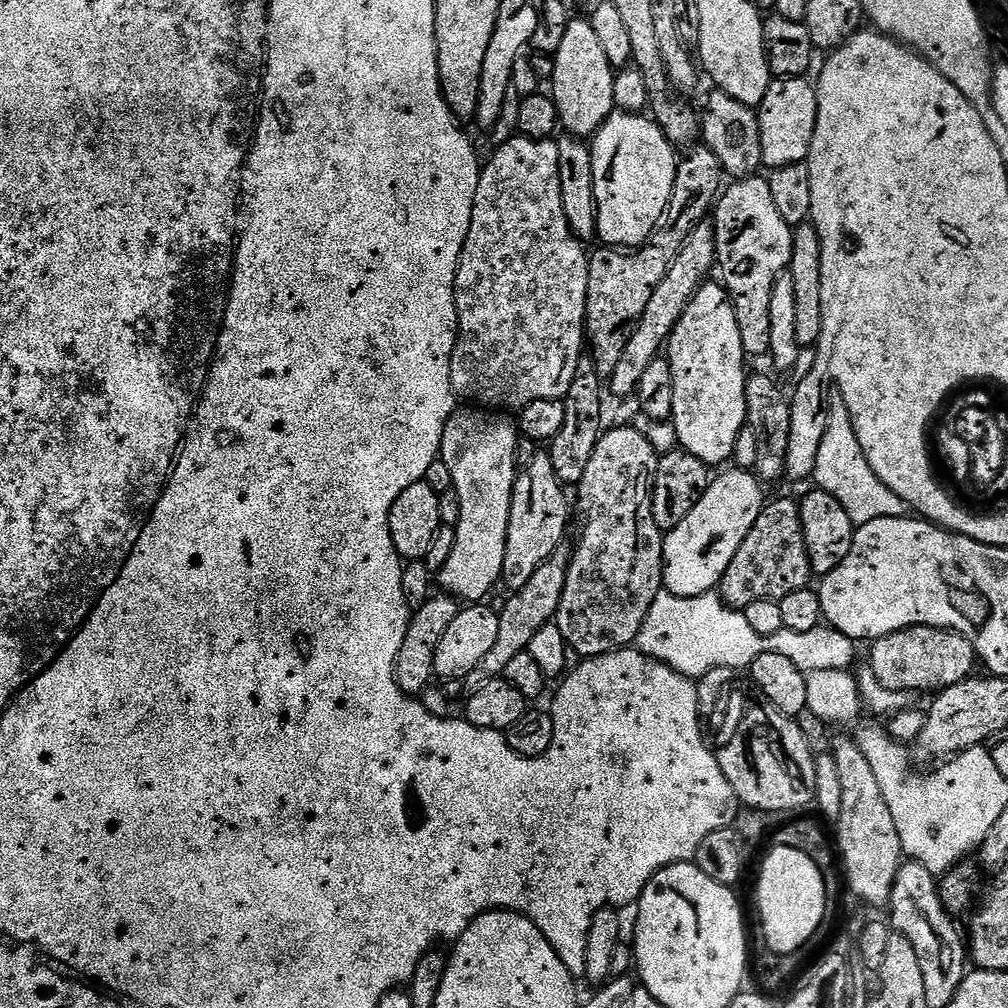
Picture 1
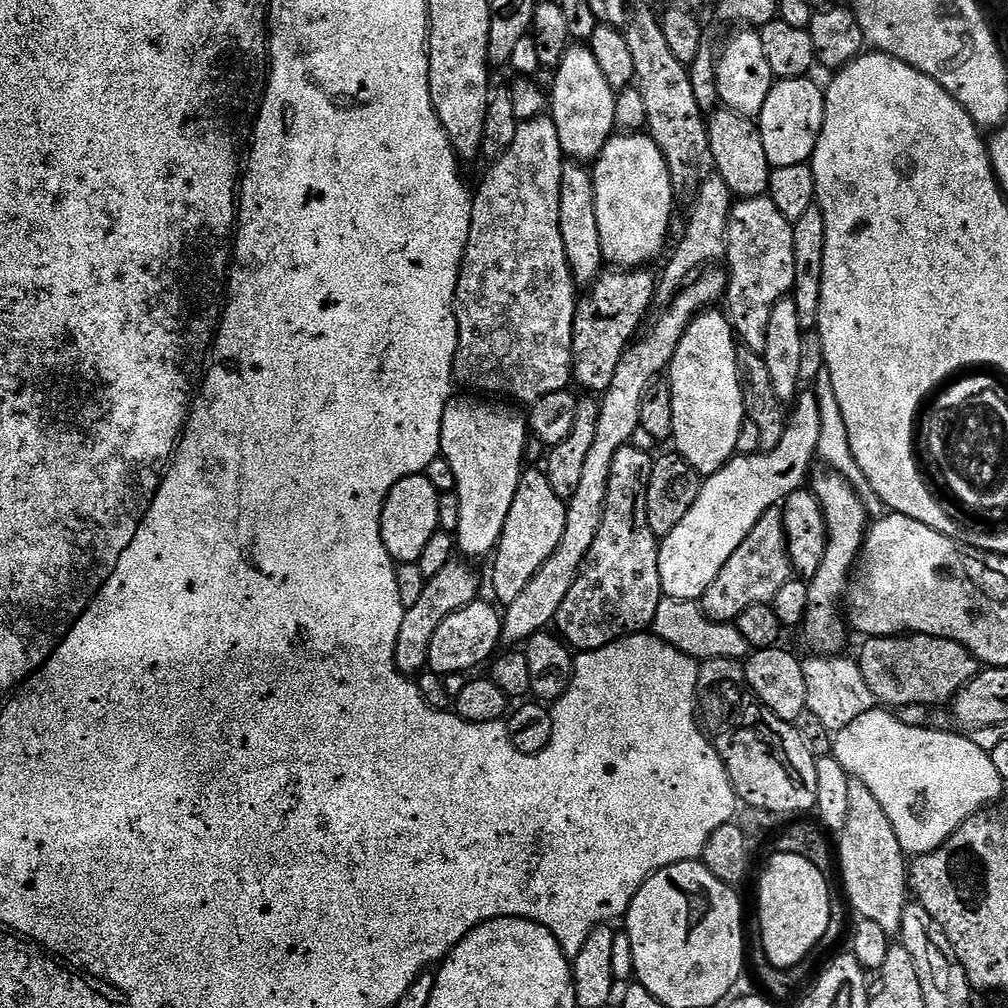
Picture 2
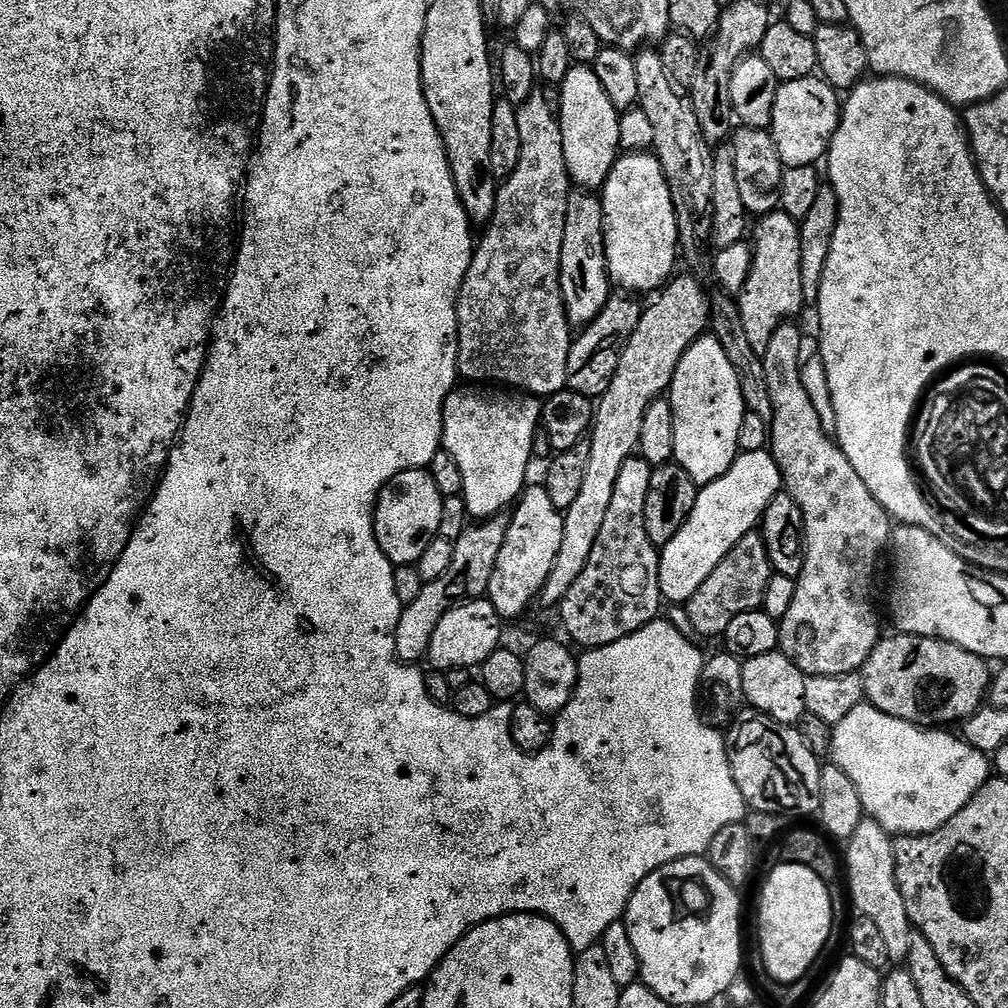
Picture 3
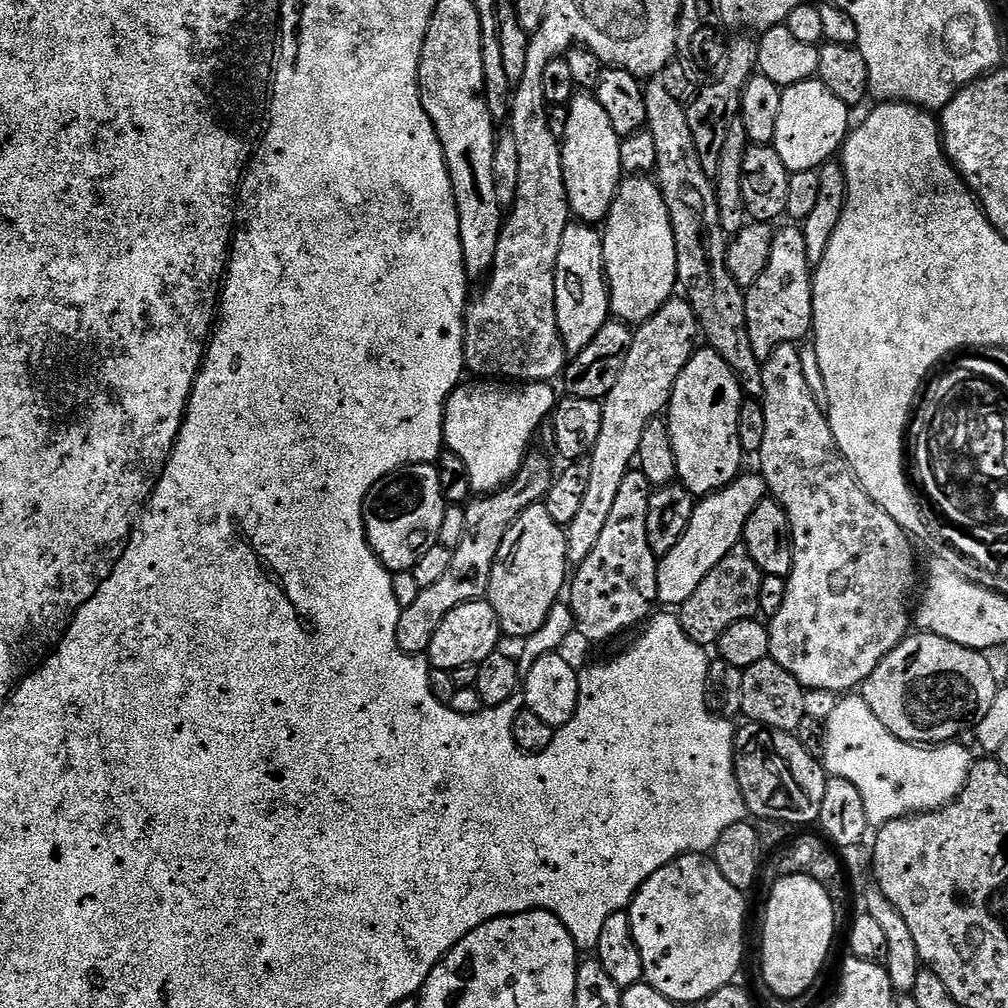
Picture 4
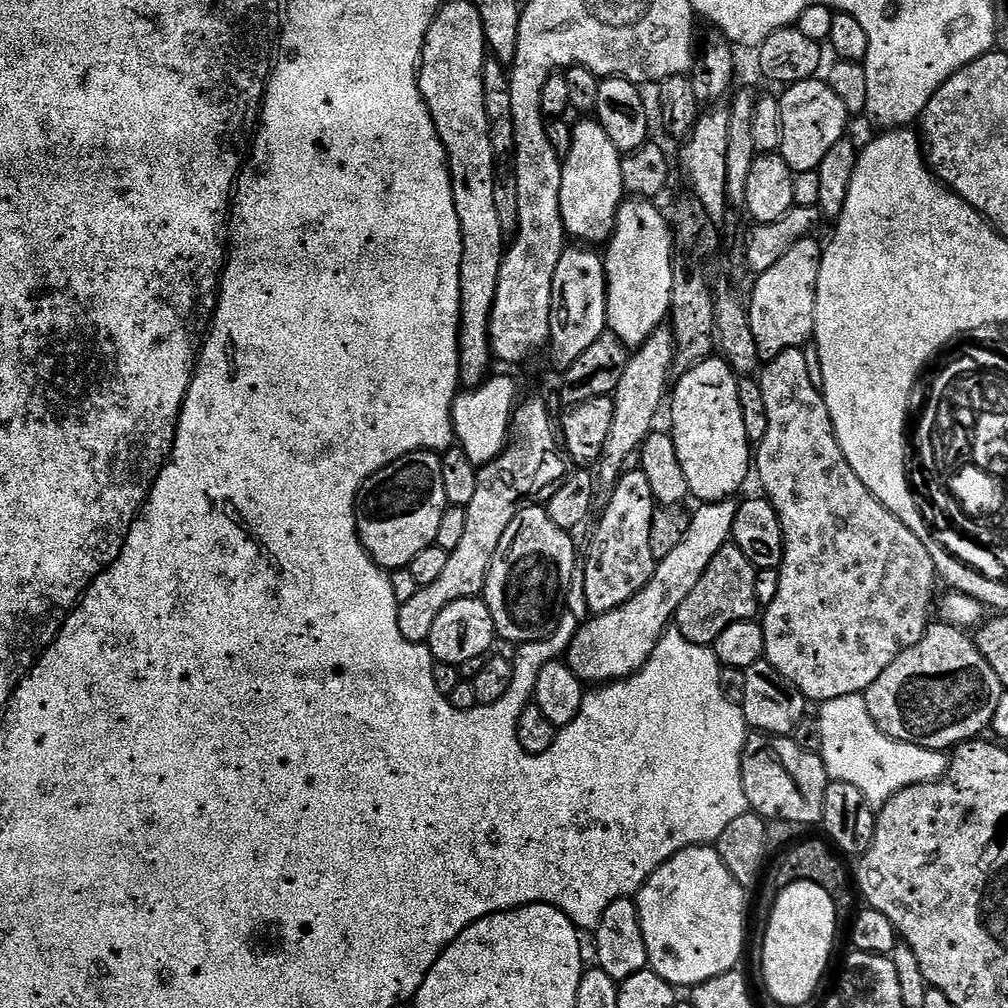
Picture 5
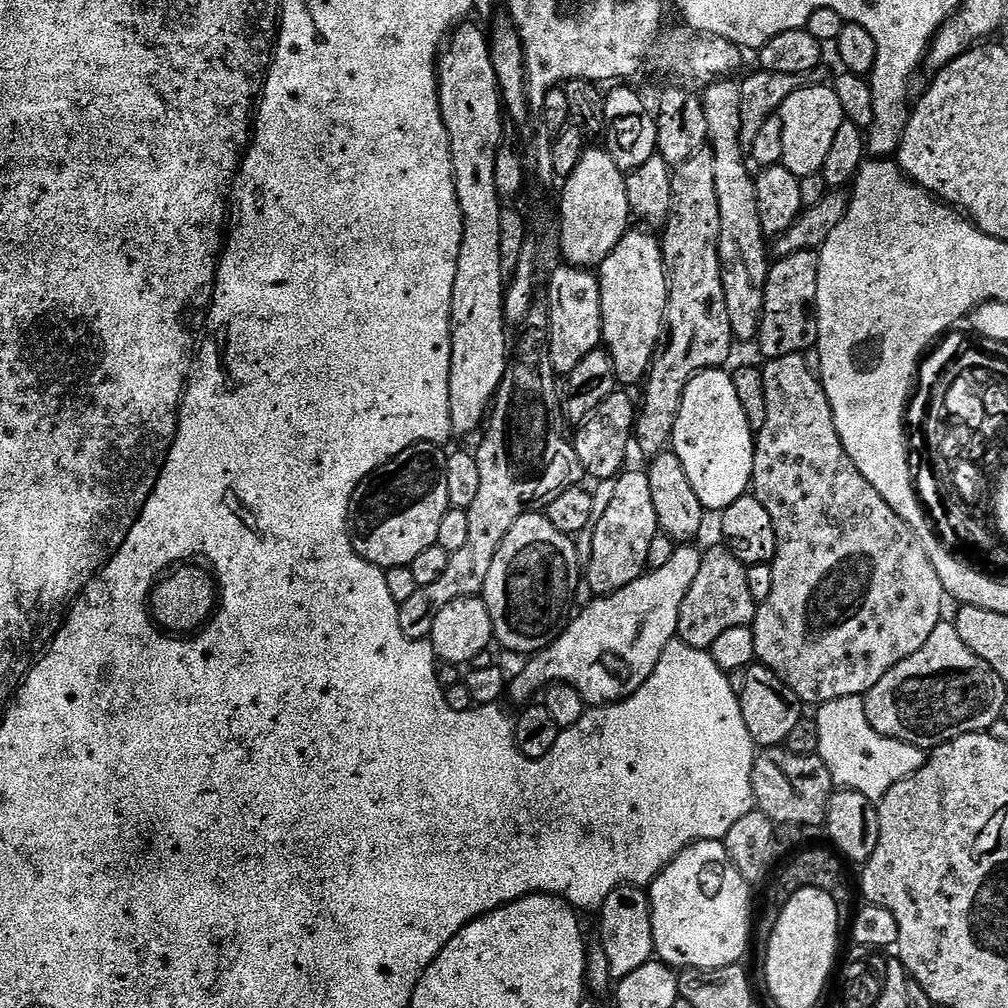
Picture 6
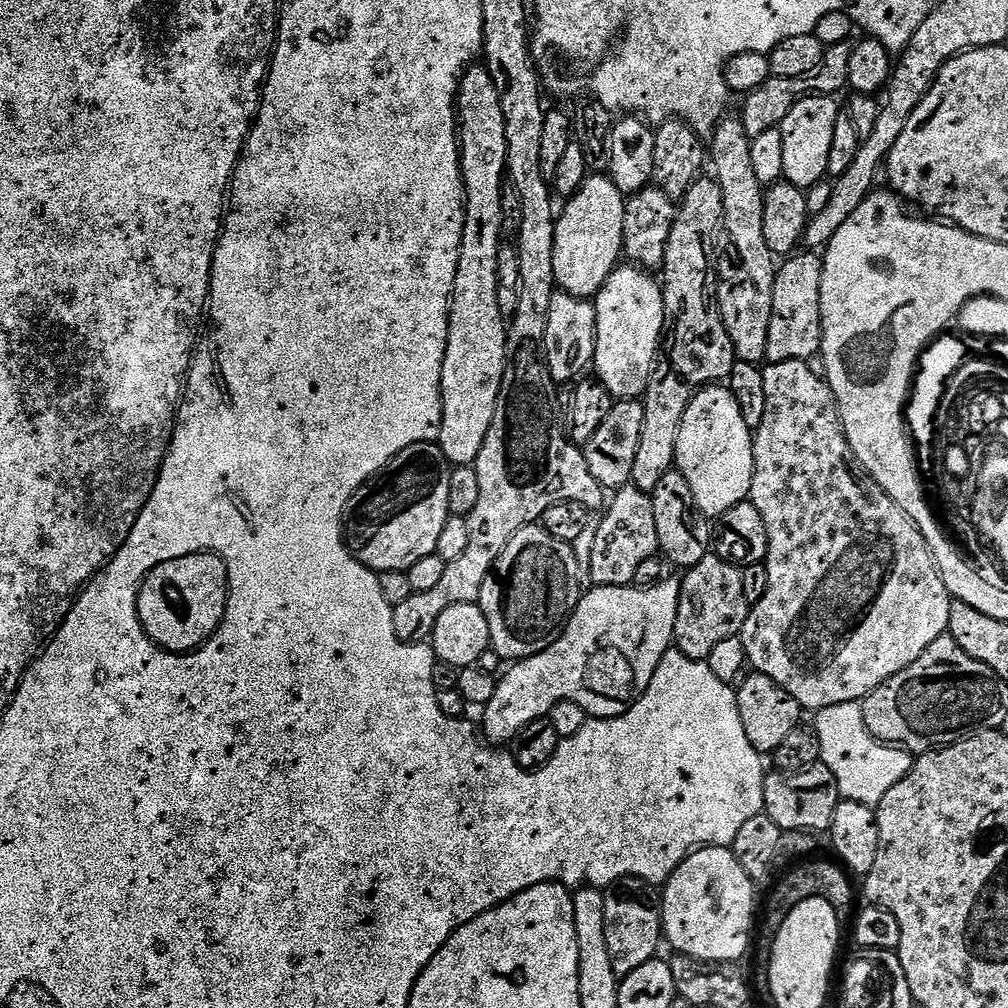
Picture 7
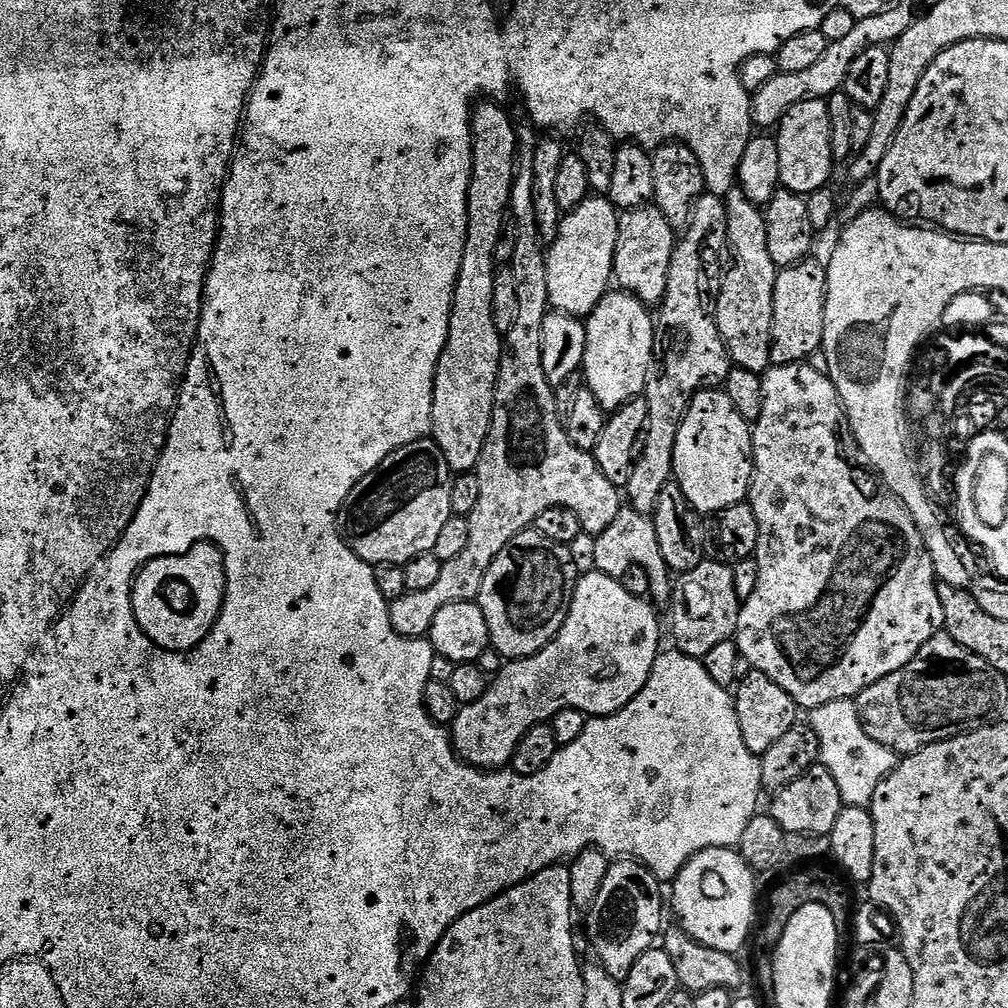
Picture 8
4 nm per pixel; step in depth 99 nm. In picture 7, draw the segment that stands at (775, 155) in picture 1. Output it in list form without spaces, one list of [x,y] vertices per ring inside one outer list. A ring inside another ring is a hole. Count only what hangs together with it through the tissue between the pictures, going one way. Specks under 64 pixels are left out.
[[[809,94],[797,100],[790,114],[786,114],[786,118],[780,123],[783,179],[787,183],[807,190],[828,176],[834,126],[842,120],[842,108],[836,102],[831,96]]]

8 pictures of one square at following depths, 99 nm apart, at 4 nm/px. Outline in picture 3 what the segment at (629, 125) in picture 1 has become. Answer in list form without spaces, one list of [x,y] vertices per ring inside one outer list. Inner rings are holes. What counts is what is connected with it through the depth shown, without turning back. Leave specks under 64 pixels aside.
[[[621,155],[604,183],[602,203],[609,281],[628,294],[655,293],[664,288],[677,271],[680,231],[674,218],[670,186],[655,155]]]

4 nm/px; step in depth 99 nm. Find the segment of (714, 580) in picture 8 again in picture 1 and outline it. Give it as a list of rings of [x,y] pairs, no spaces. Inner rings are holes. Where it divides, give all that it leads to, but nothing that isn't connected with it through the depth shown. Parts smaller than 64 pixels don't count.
[[[784,496],[781,500],[769,499],[765,503],[753,528],[742,542],[742,546],[738,546],[738,554],[734,554],[734,562],[730,562],[726,574],[720,579],[718,595],[727,607],[742,610],[746,606],[751,606],[753,602],[762,602],[763,600],[779,602],[787,595],[809,587],[812,584],[811,580],[814,580],[814,573],[804,541],[800,506],[795,499],[791,500],[790,497]]]

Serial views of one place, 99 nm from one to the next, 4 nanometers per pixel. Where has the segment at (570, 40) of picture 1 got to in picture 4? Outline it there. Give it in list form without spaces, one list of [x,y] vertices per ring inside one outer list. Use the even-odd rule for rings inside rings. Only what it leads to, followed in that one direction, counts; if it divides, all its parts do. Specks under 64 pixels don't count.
[[[576,94],[567,105],[567,109],[566,134],[562,137],[560,145],[566,198],[571,215],[577,221],[596,226],[607,221],[608,211],[612,209],[612,204],[616,200],[616,191],[620,188],[622,138],[614,130],[610,117],[607,116],[606,110],[602,110],[595,95]]]

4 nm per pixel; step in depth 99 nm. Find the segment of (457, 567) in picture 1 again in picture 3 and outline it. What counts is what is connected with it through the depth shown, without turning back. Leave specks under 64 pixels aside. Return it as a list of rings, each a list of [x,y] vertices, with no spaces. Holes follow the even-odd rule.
[[[488,386],[457,387],[444,403],[443,451],[456,460],[462,474],[462,493],[469,517],[488,520],[511,509],[526,487],[528,463],[532,460],[532,443],[538,440],[538,425],[542,420],[542,404],[535,396],[517,394],[512,390],[493,390]]]

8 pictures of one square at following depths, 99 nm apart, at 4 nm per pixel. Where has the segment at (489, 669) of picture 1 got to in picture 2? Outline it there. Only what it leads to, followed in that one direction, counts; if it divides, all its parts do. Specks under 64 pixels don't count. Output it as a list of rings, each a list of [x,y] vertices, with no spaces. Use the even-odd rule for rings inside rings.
[[[712,266],[703,271],[677,294],[671,303],[665,305],[656,325],[648,333],[645,331],[625,352],[622,362],[618,362],[618,370],[614,370],[614,382],[610,382],[608,391],[603,393],[600,400],[598,431],[594,438],[594,447],[586,457],[582,483],[574,493],[574,498],[567,501],[566,530],[562,534],[562,542],[556,553],[546,558],[538,574],[534,574],[534,578],[526,586],[526,590],[518,594],[513,604],[507,605],[502,616],[502,636],[505,641],[527,642],[531,636],[537,636],[555,621],[562,602],[566,602],[566,594],[570,594],[570,586],[574,586],[578,578],[586,554],[590,554],[590,546],[594,546],[594,538],[598,538],[598,526],[602,526],[602,514],[606,506],[610,462],[614,462],[614,454],[618,454],[618,450],[625,448],[631,441],[628,439],[634,434],[637,435],[642,394],[646,394],[650,385],[657,383],[659,376],[656,375],[663,373],[671,364],[678,350],[678,342],[682,342],[682,334],[686,334],[689,322],[696,315],[717,305],[714,303],[723,299],[727,287],[727,271],[723,267]]]

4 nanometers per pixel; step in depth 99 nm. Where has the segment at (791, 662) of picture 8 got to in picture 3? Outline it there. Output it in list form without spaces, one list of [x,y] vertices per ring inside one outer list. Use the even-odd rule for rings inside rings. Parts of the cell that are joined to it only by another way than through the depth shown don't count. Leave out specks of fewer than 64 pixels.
[[[789,322],[780,326],[778,330],[774,330],[774,335],[770,338],[770,346],[766,346],[766,354],[762,358],[766,370],[766,387],[770,390],[770,406],[772,407],[770,451],[777,462],[778,470],[781,472],[783,487],[786,489],[788,496],[794,498],[794,502],[798,502],[804,519],[804,565],[802,566],[802,574],[795,577],[796,589],[794,590],[794,600],[790,605],[790,610],[778,622],[780,625],[779,651],[784,652],[786,658],[790,658],[790,662],[794,662],[794,666],[798,666],[798,670],[802,670],[807,677],[844,676],[859,673],[863,669],[865,662],[870,658],[874,646],[879,644],[882,639],[880,620],[876,617],[876,604],[872,601],[872,583],[876,580],[876,567],[880,564],[880,555],[883,552],[885,555],[889,551],[894,524],[886,509],[878,502],[878,498],[874,498],[874,494],[870,494],[870,490],[866,490],[866,482],[862,482],[862,478],[858,478],[858,470],[854,470],[854,466],[850,466],[850,458],[846,458],[846,454],[840,449],[840,445],[830,435],[829,429],[828,432],[824,429],[825,417],[820,416],[818,410],[810,402],[806,376],[800,373],[800,347],[804,344],[804,336],[800,333],[798,325],[799,323]]]

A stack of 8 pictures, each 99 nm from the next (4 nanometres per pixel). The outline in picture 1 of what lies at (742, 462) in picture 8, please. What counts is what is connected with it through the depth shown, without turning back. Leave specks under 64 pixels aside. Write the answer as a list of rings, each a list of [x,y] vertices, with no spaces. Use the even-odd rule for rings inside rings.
[[[705,282],[696,291],[678,326],[674,326],[666,345],[666,359],[670,362],[670,370],[674,374],[674,406],[670,423],[676,427],[679,447],[694,454],[694,458],[702,458],[702,462],[709,466],[729,463],[732,460],[734,442],[738,442],[738,434],[746,427],[748,419],[744,393],[746,353],[742,346],[742,334],[738,334],[738,318],[723,283],[712,283]]]

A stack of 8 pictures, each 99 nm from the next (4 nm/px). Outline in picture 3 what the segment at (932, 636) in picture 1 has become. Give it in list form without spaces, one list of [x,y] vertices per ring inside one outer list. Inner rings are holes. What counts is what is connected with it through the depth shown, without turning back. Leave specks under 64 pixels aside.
[[[903,634],[885,635],[879,644],[874,646],[874,650],[870,654],[870,658],[865,662],[862,669],[862,677],[864,681],[864,695],[867,703],[874,705],[878,710],[882,710],[882,714],[890,714],[894,718],[898,718],[902,722],[910,722],[911,724],[919,724],[922,728],[935,729],[937,726],[952,726],[948,724],[959,725],[961,722],[968,720],[980,708],[985,707],[986,697],[990,692],[993,673],[988,672],[990,668],[989,661],[984,657],[974,654],[970,650],[962,650],[962,646],[954,646],[954,642],[946,642],[938,638],[930,638],[929,636],[906,636]]]

